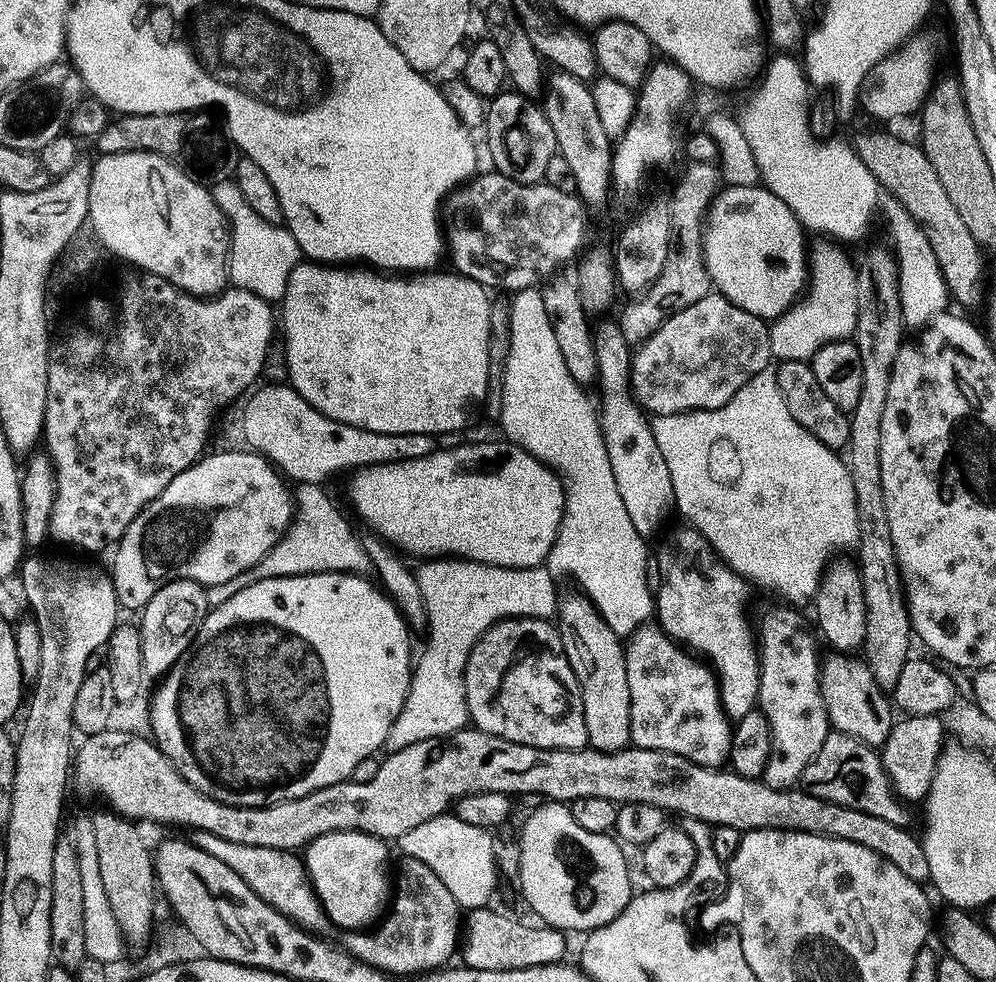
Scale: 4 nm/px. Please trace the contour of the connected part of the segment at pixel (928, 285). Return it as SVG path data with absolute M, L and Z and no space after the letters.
M893 206L888 212L888 224L892 227L894 255L900 265L900 298L903 323L910 329L923 329L945 311L950 304L950 293L944 276L938 266L938 258L930 246L923 228L904 211L903 207Z

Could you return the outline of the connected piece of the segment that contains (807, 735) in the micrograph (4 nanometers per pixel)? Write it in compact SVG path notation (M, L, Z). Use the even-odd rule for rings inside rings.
M780 606L784 608L776 608L773 612L768 612L764 617L760 620L760 628L758 624L758 644L759 644L759 652L758 657L760 660L760 694L758 699L758 708L762 713L764 719L768 723L768 730L770 733L770 748L771 752L768 758L768 762L766 767L762 772L762 780L763 783L769 784L770 787L774 789L795 789L797 785L801 783L802 777L804 775L804 769L808 767L809 764L815 760L816 755L822 750L822 746L826 742L826 738L830 734L830 725L827 716L827 708L823 702L823 696L820 693L820 671L821 671L821 663L822 656L819 656L816 653L816 640L817 637L814 635L812 637L812 632L808 629L808 624L803 620L802 617L799 616L799 611L793 610L788 606Z

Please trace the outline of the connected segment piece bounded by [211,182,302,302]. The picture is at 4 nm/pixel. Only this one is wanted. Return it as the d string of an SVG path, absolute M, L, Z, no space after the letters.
M236 183L217 184L211 189L211 193L230 229L228 275L231 283L250 294L258 294L258 298L263 300L283 301L290 278L302 262L298 242L287 227L277 226L258 218L258 214L250 210L250 202L246 202L246 197Z

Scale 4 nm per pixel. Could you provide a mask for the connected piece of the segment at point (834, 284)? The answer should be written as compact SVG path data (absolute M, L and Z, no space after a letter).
M820 242L810 252L810 283L806 295L771 325L772 355L780 362L811 362L827 344L855 337L859 316L859 278L843 247Z

